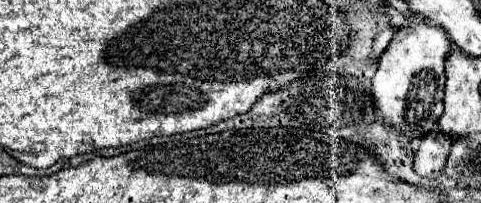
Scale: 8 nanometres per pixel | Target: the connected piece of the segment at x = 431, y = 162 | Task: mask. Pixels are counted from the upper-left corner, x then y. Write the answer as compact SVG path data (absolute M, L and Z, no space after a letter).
M429 133L429 137L421 137L419 149L415 153L415 173L419 177L435 179L441 175L447 163L451 141L449 137L441 137L441 133Z

